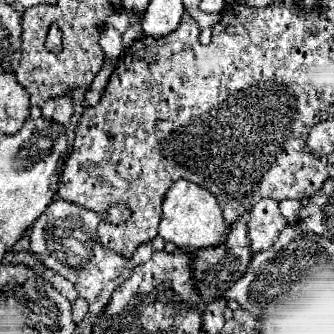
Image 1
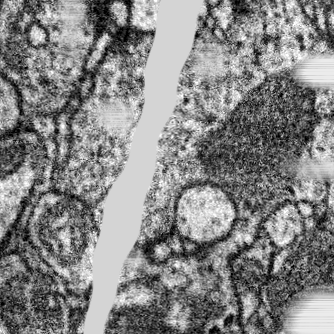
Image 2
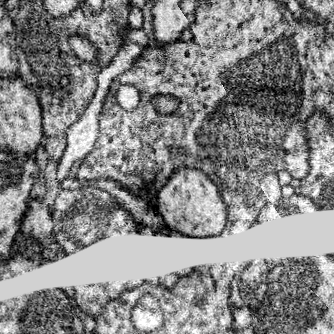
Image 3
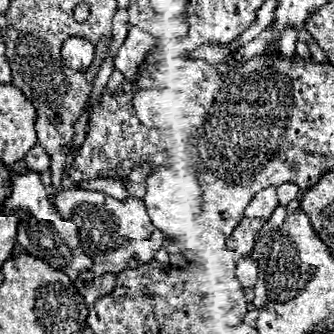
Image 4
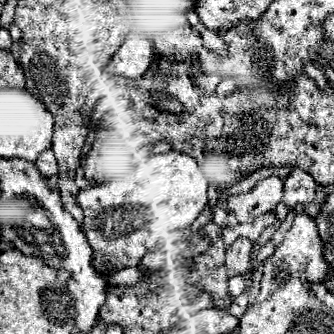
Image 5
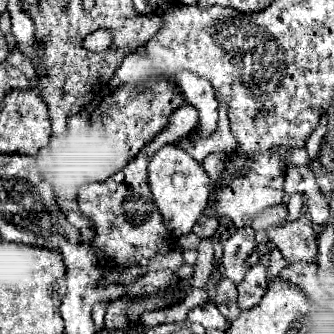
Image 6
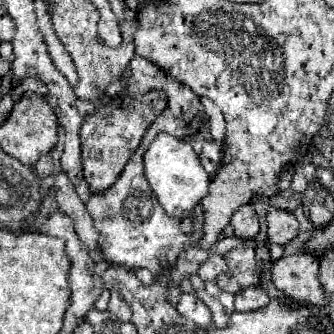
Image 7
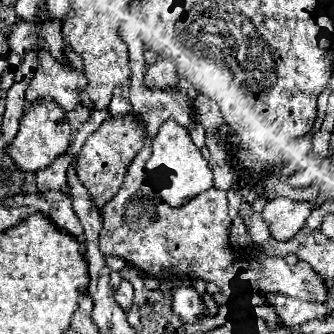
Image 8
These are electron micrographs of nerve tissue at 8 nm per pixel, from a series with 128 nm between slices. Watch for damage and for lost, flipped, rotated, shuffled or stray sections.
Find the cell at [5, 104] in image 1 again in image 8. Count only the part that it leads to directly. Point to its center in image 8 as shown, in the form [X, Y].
[44, 135]

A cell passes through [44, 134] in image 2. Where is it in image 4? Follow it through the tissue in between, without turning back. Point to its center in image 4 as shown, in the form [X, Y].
[37, 159]

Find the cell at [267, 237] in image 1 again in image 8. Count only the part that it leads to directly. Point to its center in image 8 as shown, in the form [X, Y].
[261, 61]

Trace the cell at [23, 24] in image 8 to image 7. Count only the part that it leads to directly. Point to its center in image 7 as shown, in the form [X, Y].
[7, 28]

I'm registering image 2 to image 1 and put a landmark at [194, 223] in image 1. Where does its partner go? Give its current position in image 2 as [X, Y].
[207, 225]

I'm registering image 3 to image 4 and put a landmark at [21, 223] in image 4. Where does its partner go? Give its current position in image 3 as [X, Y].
[17, 219]

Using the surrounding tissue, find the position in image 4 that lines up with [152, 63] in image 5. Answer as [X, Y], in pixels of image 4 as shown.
[147, 71]

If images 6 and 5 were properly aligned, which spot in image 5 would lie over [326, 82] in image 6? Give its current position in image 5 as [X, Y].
[324, 77]

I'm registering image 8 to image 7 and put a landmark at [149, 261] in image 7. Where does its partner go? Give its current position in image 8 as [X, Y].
[154, 264]

